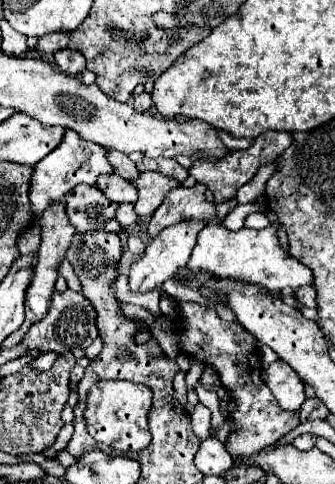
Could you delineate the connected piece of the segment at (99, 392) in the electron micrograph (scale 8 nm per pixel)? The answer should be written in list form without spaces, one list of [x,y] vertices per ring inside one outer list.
[[[99,383],[91,389],[87,397],[85,421],[89,435],[117,451],[135,453],[151,443],[149,431],[149,409],[151,409],[151,389],[135,383]]]

